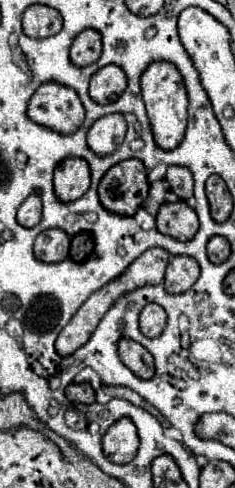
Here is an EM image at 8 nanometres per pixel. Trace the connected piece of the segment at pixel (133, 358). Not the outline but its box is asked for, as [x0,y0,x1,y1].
[118,338,154,378]

